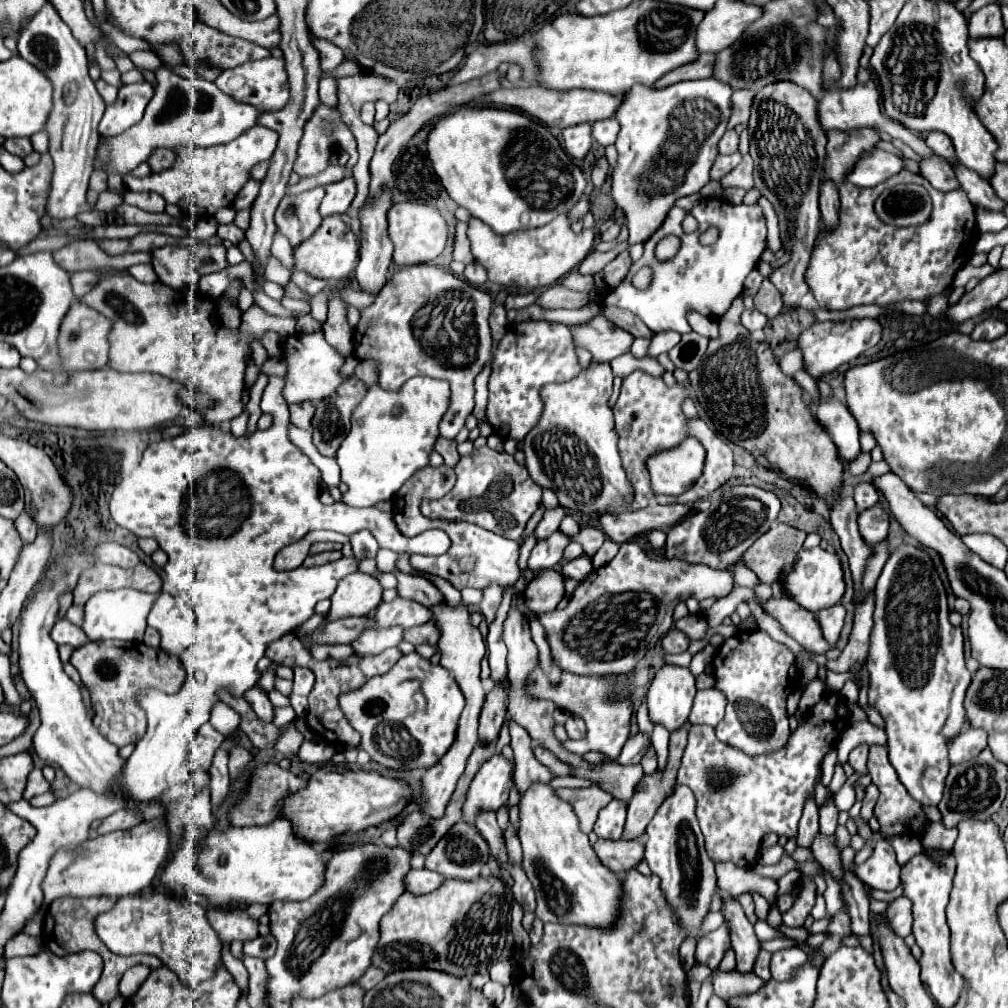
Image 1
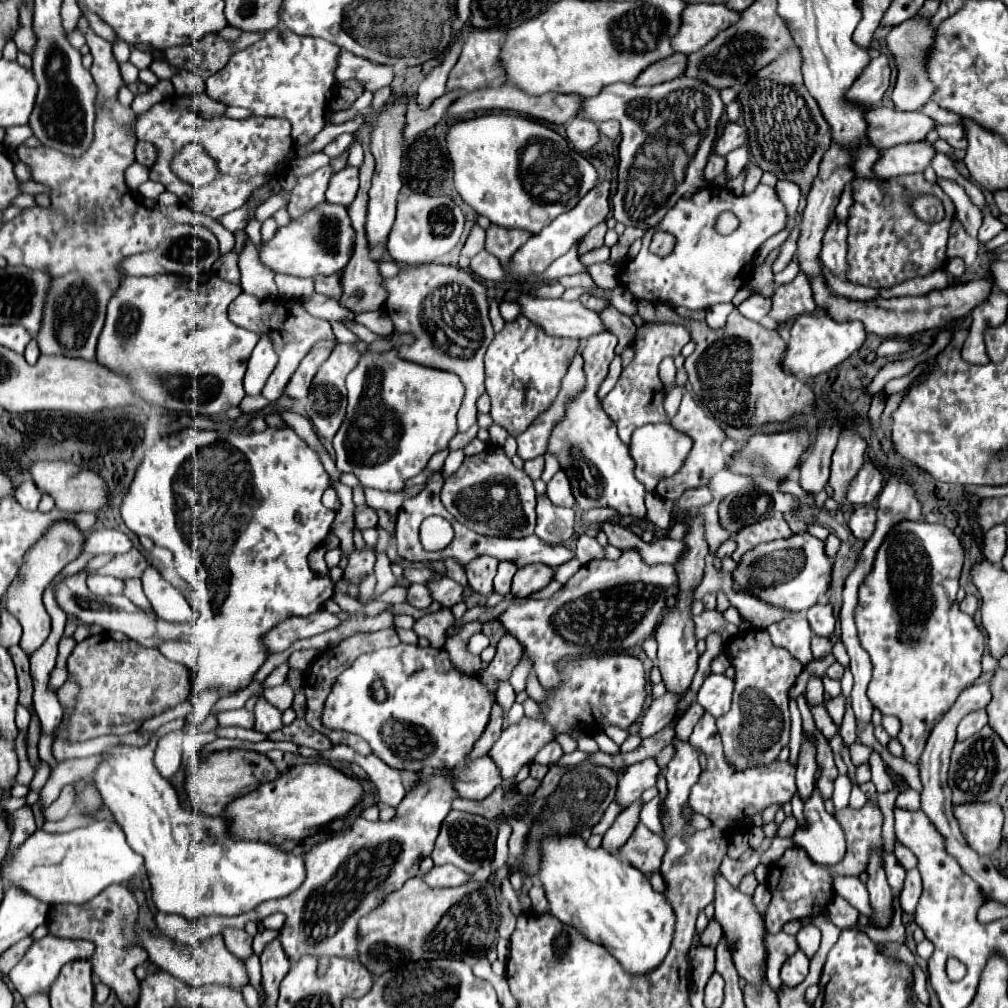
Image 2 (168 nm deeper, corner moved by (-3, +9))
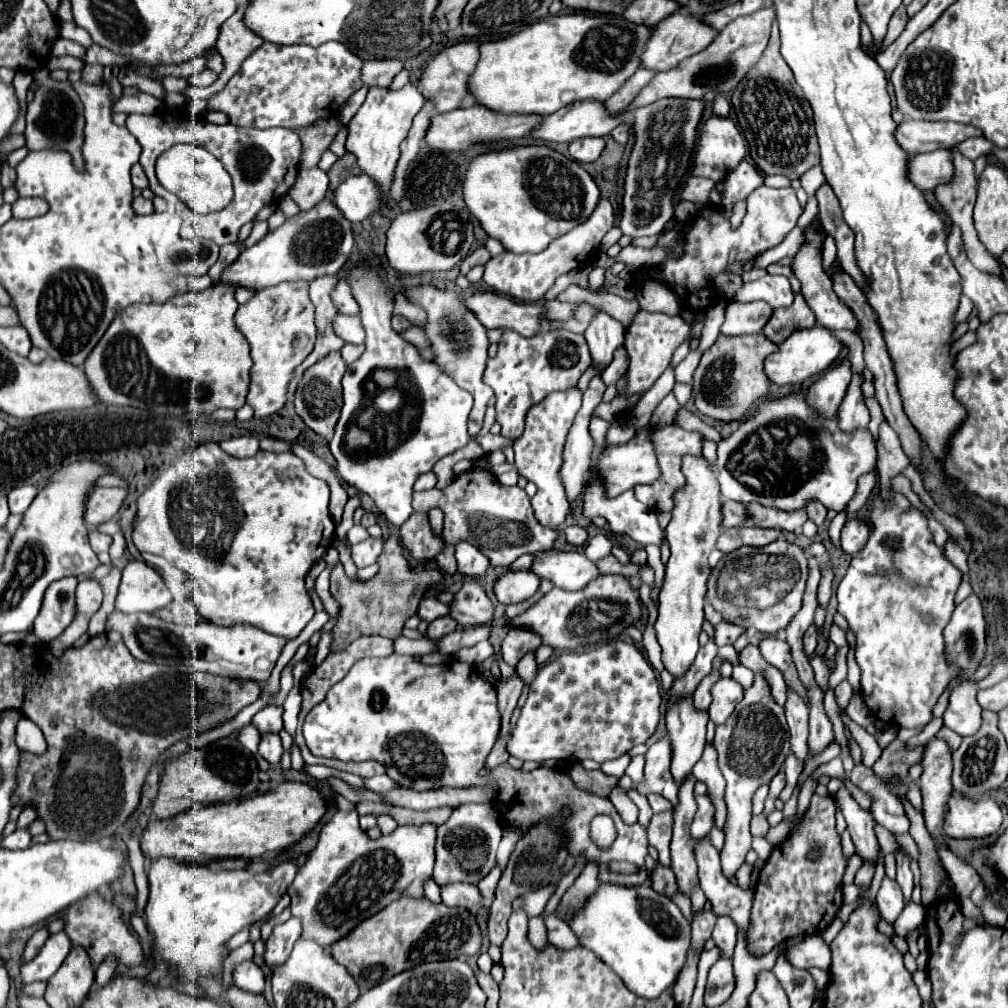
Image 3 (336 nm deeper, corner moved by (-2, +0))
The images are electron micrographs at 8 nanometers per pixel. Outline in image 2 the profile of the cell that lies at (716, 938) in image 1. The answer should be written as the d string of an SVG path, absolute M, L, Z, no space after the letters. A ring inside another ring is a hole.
M721 874L715 876L715 918L725 932L731 932L731 944L735 944L733 962L737 972L747 984L759 986L765 980L767 972L767 948L765 948L765 922L759 910L753 904L753 896L747 896L733 888Z

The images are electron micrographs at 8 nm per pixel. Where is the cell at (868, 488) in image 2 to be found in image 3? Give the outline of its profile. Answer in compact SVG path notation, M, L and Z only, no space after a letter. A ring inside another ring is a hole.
M806 391L762 403L756 415L744 421L728 439L718 443L718 483L724 499L738 503L758 501L766 507L776 507L782 511L804 509L810 499L818 499L826 509L842 511L848 501L856 495L858 477L876 469L876 443L870 431L842 433L838 423L818 417L806 405Z

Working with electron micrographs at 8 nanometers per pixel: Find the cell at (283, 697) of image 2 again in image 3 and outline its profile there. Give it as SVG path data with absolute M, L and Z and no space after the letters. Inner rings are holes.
M266 705L260 709L252 723L258 727L260 733L280 733L282 729L282 705Z

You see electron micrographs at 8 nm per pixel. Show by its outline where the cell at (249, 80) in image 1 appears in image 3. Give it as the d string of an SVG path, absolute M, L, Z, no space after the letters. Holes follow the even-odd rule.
M336 41L320 47L264 43L242 63L226 87L206 101L208 111L222 111L230 117L230 123L240 127L306 129L318 119L332 117L362 87L362 65L364 61L360 57Z

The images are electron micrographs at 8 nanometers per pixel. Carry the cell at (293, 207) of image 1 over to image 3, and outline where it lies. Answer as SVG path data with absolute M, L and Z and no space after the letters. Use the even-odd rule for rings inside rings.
M306 169L298 173L294 187L288 195L296 201L300 211L308 211L318 205L328 193L328 175L322 169Z

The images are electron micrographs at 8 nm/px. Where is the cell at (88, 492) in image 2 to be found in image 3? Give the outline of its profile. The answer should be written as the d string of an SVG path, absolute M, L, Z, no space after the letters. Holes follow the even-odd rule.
M92 487L86 497L84 521L88 523L88 527L96 527L104 521L110 521L118 513L124 499L126 489L122 487Z

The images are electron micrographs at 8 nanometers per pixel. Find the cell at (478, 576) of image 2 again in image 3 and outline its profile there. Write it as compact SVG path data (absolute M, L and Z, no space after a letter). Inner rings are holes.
M466 541L458 543L456 561L458 561L458 571L470 579L480 579L490 567L490 561L474 545Z

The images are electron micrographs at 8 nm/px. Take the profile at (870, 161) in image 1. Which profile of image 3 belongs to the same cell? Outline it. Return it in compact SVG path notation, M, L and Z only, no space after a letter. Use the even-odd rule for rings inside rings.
M936 149L908 157L908 179L918 189L932 189L948 183L954 175L952 151Z

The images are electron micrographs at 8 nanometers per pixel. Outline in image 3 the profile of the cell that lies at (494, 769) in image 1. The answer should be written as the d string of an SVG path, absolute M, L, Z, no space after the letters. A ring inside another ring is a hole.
M612 641L588 649L566 651L546 667L538 669L538 675L530 685L528 701L522 707L522 715L512 729L510 743L506 743L506 747L510 755L520 761L580 761L580 753L584 749L584 759L604 763L624 755L634 745L646 743L658 725L660 703L662 697L656 671L634 643Z

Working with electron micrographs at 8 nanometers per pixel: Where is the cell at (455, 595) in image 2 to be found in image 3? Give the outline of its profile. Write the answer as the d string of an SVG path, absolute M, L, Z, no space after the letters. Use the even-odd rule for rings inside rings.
M478 581L464 583L450 603L450 617L460 625L484 625L492 621L492 615L494 607Z

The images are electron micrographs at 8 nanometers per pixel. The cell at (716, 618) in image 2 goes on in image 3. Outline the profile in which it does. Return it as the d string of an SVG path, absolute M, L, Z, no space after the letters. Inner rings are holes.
M720 621L718 625L714 625L714 637L712 639L720 647L720 645L726 645L726 643L734 643L742 631L744 629L738 627L738 625L734 625L734 623Z

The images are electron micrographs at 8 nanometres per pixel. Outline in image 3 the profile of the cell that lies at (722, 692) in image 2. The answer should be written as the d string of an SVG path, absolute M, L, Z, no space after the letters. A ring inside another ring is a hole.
M732 677L718 679L710 693L712 693L712 705L708 709L708 715L716 725L720 725L730 717L736 703L742 699L742 687Z

